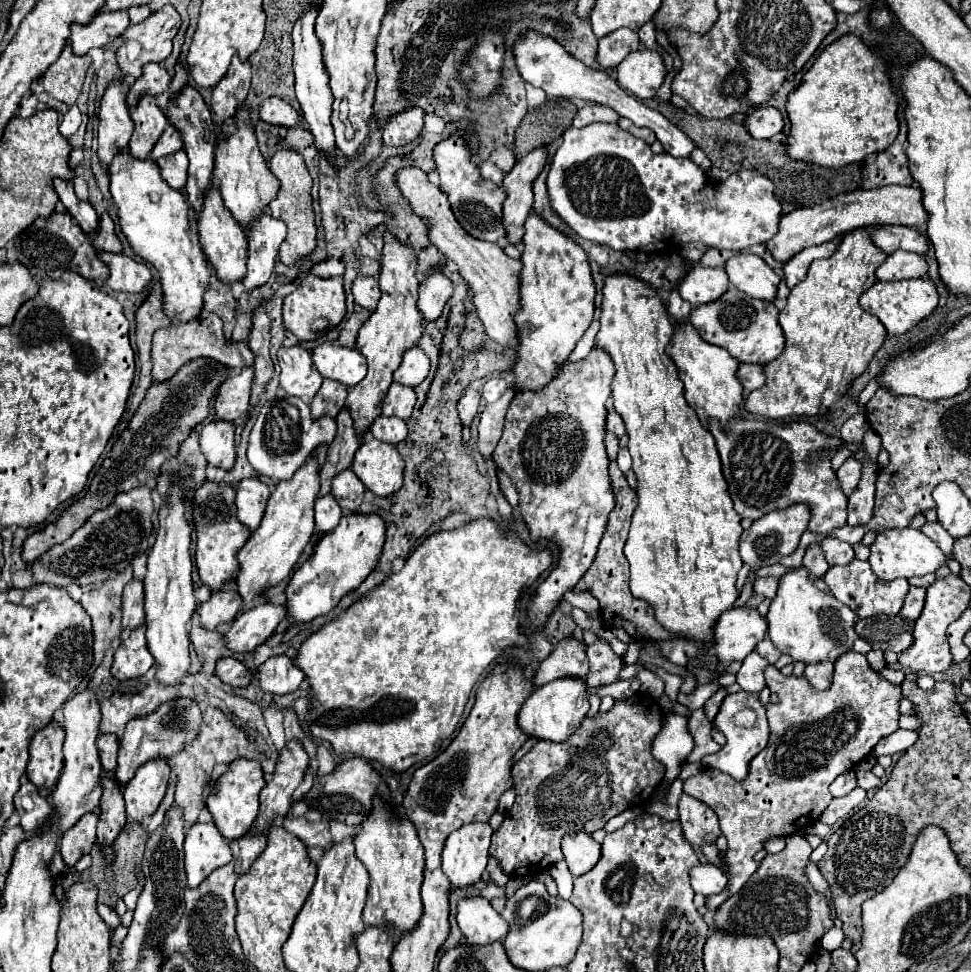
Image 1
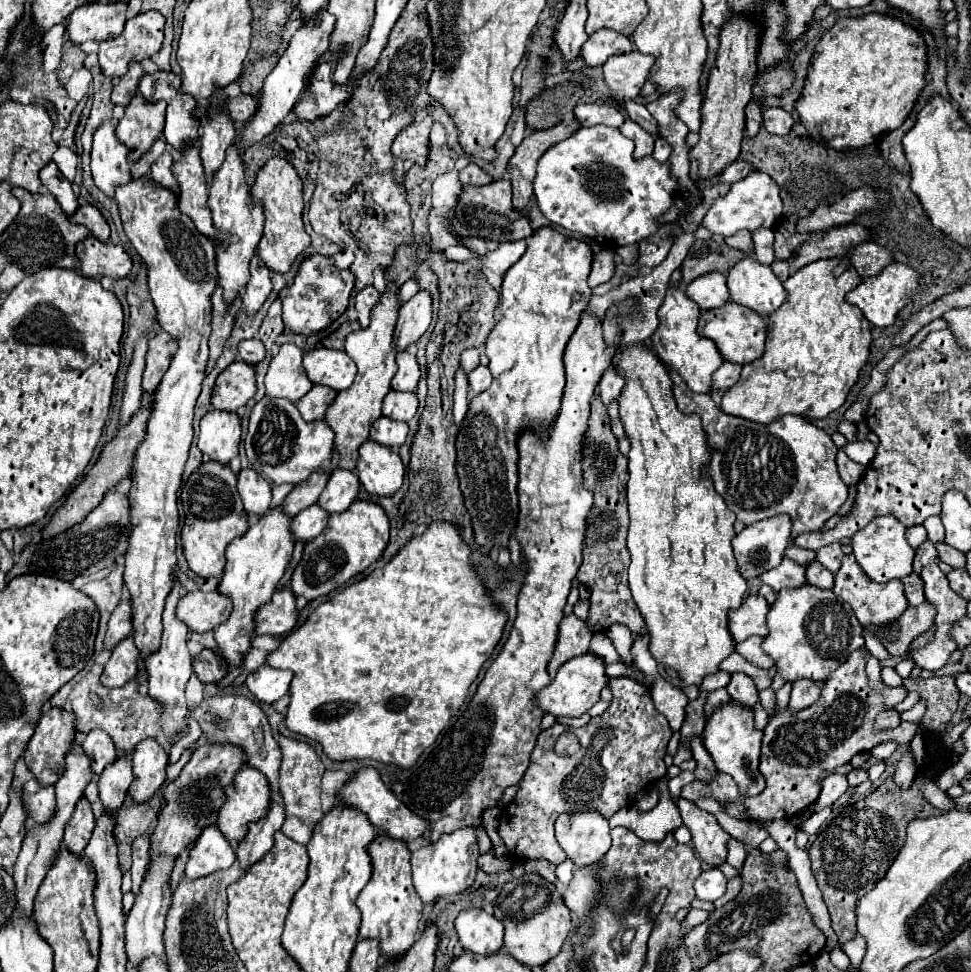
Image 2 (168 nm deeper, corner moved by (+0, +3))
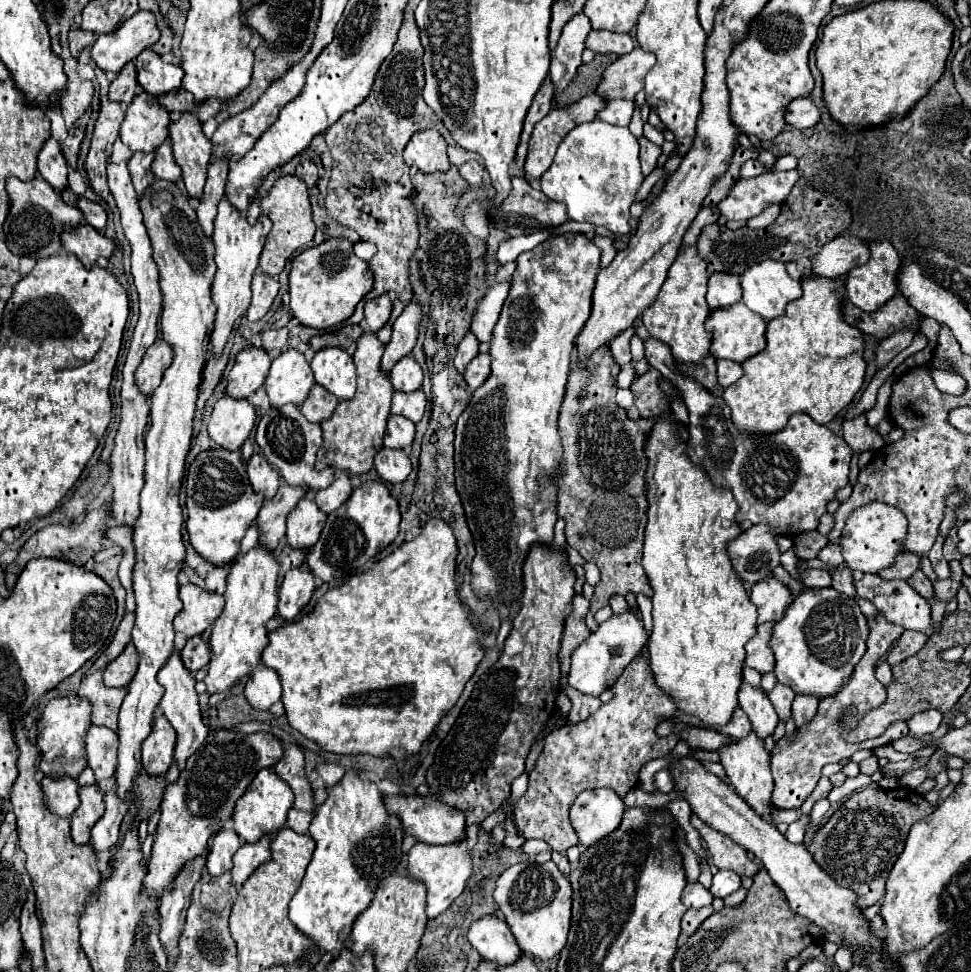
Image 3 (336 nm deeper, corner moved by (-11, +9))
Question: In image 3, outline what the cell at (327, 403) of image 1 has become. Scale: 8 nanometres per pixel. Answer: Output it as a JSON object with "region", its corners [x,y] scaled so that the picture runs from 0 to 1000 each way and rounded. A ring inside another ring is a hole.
{"region":[[[324,395],[316,412],[310,416],[310,424],[318,434],[333,434],[343,426],[347,416],[349,416],[347,407],[339,405],[339,401],[335,401],[331,395]]]}

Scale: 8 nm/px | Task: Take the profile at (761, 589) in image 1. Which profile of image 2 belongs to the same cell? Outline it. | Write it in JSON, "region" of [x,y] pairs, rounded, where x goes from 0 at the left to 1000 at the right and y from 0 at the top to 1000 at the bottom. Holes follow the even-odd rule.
{"region":[[[807,574],[803,582],[799,582],[797,586],[791,586],[783,593],[783,597],[787,601],[791,601],[795,607],[803,609],[807,605],[824,605],[828,603],[832,597],[830,597],[830,584],[820,580],[818,576],[814,574]]]}

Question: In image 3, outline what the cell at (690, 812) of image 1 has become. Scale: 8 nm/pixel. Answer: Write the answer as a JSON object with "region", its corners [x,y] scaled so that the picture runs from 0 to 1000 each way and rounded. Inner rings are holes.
{"region":[[[712,837],[712,850],[724,860],[728,874],[732,879],[732,887],[738,893],[749,893],[755,897],[761,897],[761,901],[778,901],[782,891],[771,885],[769,874],[761,868],[757,868],[749,858],[734,854],[726,846],[720,844],[718,837]]]}

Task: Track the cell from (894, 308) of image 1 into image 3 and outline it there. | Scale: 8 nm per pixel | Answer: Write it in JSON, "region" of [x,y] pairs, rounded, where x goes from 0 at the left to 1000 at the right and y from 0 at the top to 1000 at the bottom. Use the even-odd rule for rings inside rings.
{"region":[[[916,249],[897,251],[897,267],[872,282],[872,307],[891,321],[901,321],[926,300],[926,259]]]}

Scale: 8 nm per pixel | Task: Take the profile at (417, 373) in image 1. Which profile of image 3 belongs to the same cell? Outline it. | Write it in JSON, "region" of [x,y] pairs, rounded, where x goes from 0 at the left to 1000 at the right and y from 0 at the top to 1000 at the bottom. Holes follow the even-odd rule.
{"region":[[[425,364],[413,368],[405,381],[403,381],[403,393],[407,397],[407,401],[415,401],[415,403],[425,403],[434,399],[436,393],[436,381],[429,374],[429,370],[425,368]]]}

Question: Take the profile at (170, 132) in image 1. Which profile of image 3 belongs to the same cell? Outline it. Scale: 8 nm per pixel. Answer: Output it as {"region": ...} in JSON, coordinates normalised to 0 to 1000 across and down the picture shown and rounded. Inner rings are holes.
{"region":[[[139,156],[137,163],[133,165],[133,177],[137,183],[137,191],[141,195],[141,200],[145,202],[145,198],[158,189],[160,181],[156,177],[156,169],[158,169],[160,158],[147,158],[147,156]]]}

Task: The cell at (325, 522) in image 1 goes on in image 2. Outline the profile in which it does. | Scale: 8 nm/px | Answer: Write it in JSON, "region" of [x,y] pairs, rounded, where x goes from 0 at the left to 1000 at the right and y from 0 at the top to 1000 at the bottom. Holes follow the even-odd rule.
{"region":[[[323,519],[323,521],[307,527],[301,533],[299,547],[301,547],[303,556],[319,558],[319,556],[323,556],[336,543],[336,537],[338,537],[338,527]]]}

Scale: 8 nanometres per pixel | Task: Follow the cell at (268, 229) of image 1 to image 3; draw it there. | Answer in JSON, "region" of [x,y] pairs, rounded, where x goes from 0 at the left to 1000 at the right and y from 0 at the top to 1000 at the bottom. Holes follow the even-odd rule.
{"region":[[[263,280],[261,284],[261,307],[258,307],[258,315],[254,319],[254,329],[263,331],[267,327],[271,327],[275,323],[275,319],[279,317],[285,300],[287,300],[287,288],[273,282],[273,280]]]}

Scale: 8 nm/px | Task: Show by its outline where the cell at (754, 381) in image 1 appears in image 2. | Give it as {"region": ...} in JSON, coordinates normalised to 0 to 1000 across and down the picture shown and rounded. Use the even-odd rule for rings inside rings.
{"region":[[[746,372],[735,383],[735,401],[750,401],[752,397],[756,397],[760,393],[762,381],[764,381],[764,377],[754,374],[754,372]]]}

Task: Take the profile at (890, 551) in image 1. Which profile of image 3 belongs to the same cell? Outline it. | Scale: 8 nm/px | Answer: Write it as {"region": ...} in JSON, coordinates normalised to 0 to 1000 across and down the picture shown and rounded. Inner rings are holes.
{"region":[[[897,516],[874,531],[866,551],[868,574],[876,586],[901,591],[924,576],[924,572],[932,566],[932,553],[934,553],[932,529],[926,523],[913,521],[909,516]]]}

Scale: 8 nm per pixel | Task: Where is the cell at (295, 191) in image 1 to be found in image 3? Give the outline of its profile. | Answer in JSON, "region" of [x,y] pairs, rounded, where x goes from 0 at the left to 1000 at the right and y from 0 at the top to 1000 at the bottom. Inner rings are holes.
{"region":[[[294,179],[287,185],[283,185],[275,202],[261,204],[261,210],[254,214],[254,226],[263,228],[267,220],[275,220],[281,228],[281,235],[275,243],[275,249],[273,249],[273,255],[267,267],[267,276],[279,284],[287,284],[287,280],[294,276],[294,270],[300,265],[300,261],[308,257],[310,253],[316,253],[324,241],[318,198],[316,198],[314,187],[308,181],[300,181],[300,179]]]}

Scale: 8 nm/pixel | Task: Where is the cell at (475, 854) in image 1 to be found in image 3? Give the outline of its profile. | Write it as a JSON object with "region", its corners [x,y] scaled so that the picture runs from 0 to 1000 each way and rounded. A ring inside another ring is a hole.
{"region":[[[481,862],[456,868],[456,870],[444,870],[429,866],[421,877],[421,889],[419,895],[425,903],[432,903],[440,912],[440,942],[448,944],[460,936],[460,932],[479,916],[485,899],[487,899],[487,881],[481,870]]]}

